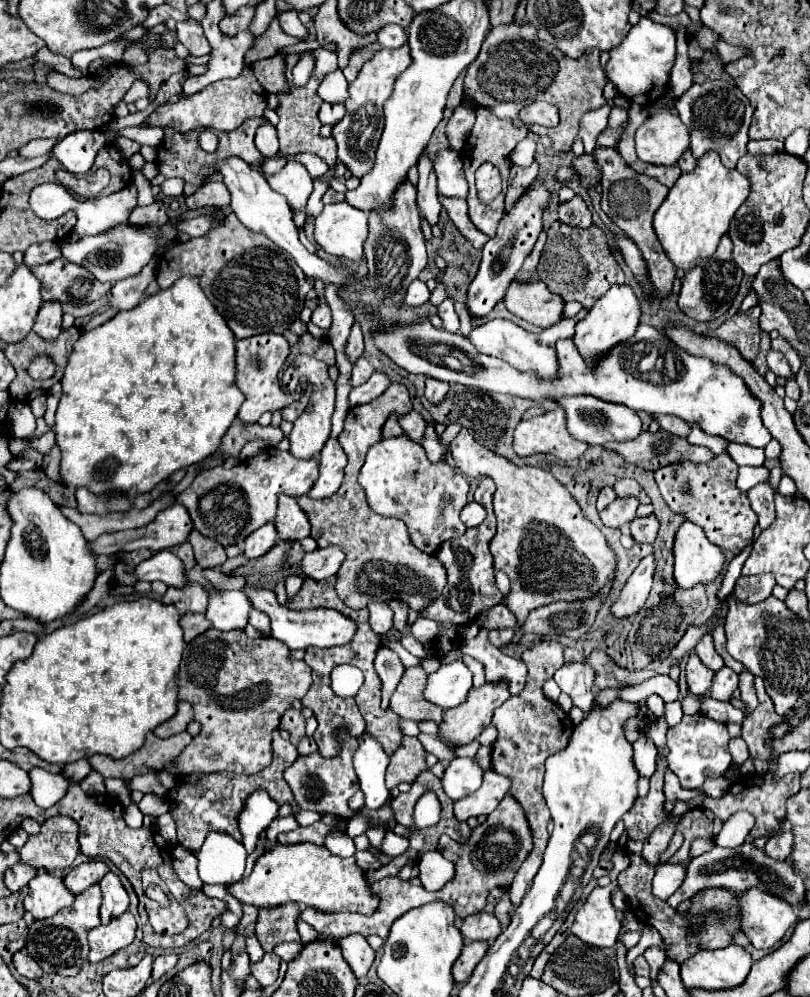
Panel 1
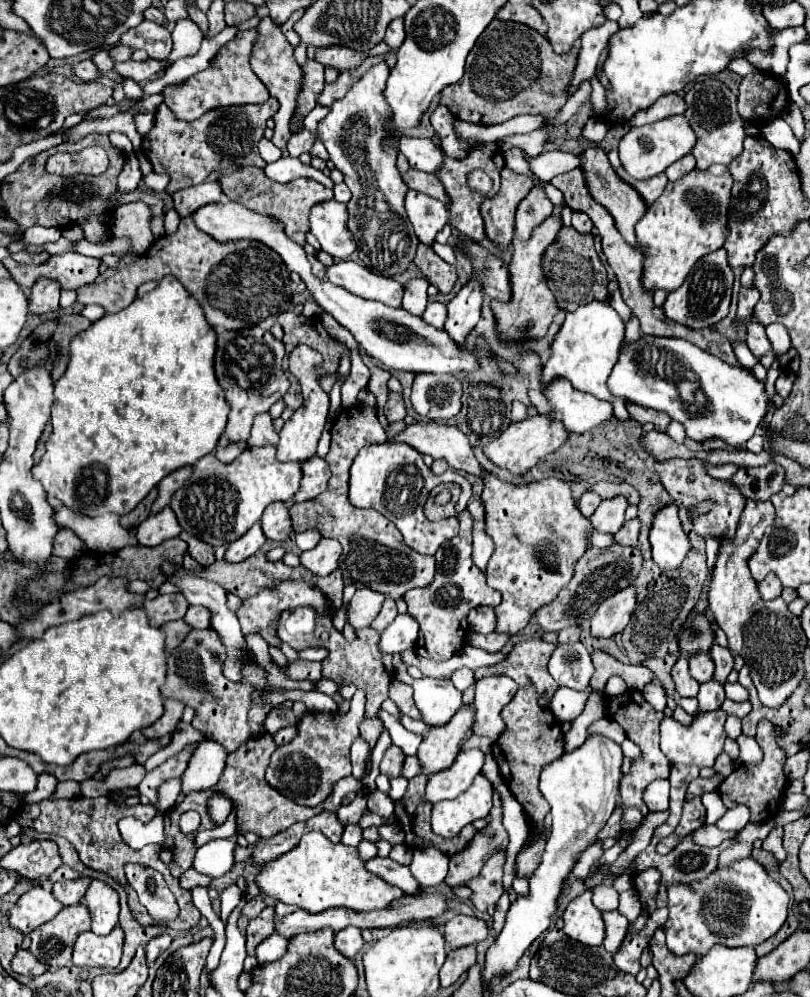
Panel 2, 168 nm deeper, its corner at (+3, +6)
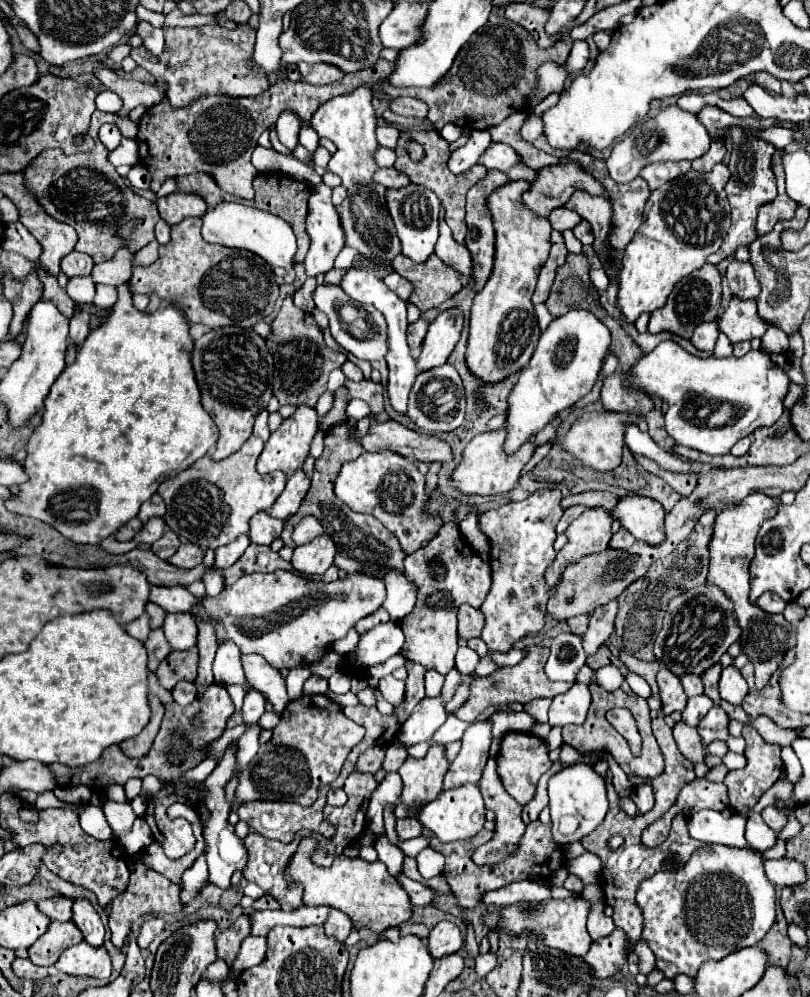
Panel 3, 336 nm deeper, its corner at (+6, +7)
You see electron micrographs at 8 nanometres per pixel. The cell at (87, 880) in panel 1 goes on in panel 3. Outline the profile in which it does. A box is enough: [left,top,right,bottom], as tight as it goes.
[37,897,73,921]

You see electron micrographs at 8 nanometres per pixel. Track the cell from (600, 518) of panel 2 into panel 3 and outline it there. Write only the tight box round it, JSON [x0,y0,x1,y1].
[545,507,613,587]

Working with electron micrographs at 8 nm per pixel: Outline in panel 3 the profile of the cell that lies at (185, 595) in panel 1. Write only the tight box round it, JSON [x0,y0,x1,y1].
[125,613,151,641]

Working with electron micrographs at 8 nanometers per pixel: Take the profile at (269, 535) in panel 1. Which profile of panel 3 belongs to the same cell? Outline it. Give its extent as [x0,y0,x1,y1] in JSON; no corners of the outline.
[215,535,251,569]

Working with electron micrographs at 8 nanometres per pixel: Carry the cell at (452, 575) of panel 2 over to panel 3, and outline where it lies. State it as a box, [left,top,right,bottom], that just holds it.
[401,521,491,675]

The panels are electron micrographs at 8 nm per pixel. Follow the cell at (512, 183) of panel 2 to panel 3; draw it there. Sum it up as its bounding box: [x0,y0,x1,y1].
[465,169,511,291]

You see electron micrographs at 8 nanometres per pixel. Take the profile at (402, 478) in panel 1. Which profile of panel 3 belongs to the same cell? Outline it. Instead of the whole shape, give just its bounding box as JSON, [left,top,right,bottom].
[335,451,443,555]

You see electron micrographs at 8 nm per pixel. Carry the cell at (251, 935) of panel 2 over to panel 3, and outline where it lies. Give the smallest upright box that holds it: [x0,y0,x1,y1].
[217,913,251,967]

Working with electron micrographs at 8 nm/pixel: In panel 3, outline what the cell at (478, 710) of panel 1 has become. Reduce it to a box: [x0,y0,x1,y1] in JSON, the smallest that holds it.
[399,743,449,805]

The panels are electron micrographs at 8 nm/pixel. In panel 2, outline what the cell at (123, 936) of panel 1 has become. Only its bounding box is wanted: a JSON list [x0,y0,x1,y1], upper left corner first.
[72,926,124,968]

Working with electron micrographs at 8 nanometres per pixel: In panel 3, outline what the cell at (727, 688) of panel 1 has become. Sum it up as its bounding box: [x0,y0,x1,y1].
[681,695,713,727]

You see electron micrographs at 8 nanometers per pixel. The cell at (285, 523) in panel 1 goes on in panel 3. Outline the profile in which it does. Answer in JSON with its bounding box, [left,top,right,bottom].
[249,511,283,545]

